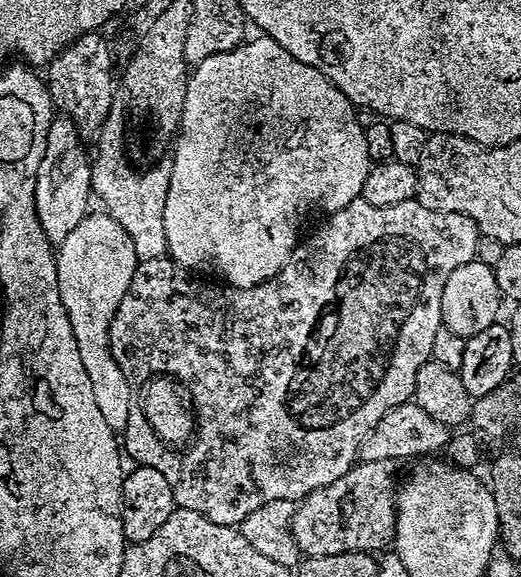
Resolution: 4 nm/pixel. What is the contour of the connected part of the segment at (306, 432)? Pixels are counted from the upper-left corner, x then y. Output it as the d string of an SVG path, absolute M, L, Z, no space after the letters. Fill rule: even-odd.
M358 199L347 203L339 211L328 214L322 221L325 222L309 238L306 236L294 247L287 263L273 280L242 289L234 285L214 283L186 269L168 255L149 257L146 261L145 258L138 260L135 275L127 287L127 295L123 295L117 313L113 316L113 329L129 336L142 363L147 368L154 369L157 372L154 374L164 375L180 383L191 402L191 409L195 414L193 446L186 451L185 458L178 465L166 464L164 471L173 485L174 502L180 508L199 511L204 517L211 519L211 523L237 527L243 519L247 519L247 515L251 515L251 511L259 511L263 503L271 503L275 499L300 502L311 491L335 483L335 479L347 475L347 471L358 464L361 444L373 432L379 419L383 419L389 409L412 398L415 375L419 375L419 367L423 367L423 363L431 358L431 342L435 340L435 331L443 328L441 304L443 287L447 287L447 275L451 275L455 267L463 267L463 263L476 258L477 245L482 238L477 222L467 215L431 211L431 207L423 207L423 203L415 199L391 203L391 207L375 207ZM340 365L341 373L333 373Z

